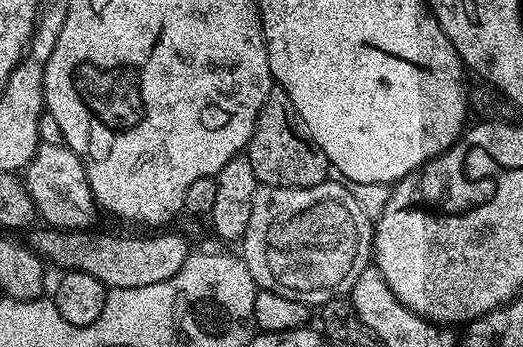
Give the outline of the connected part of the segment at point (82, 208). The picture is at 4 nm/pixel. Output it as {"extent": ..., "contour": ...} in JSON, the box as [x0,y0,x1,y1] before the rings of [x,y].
{"extent":[22,145,98,231],"contour":[[[45,145],[37,147],[32,161],[27,169],[23,170],[22,180],[28,188],[30,199],[34,203],[39,220],[45,226],[65,231],[84,231],[98,214],[98,206],[92,199],[86,173],[78,155],[70,151],[68,146]]]}

